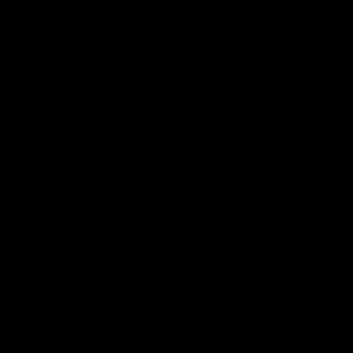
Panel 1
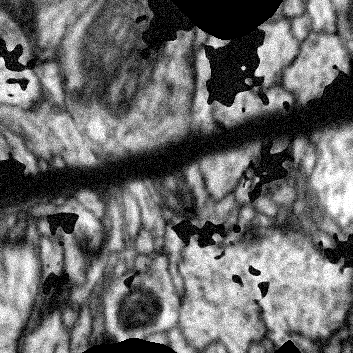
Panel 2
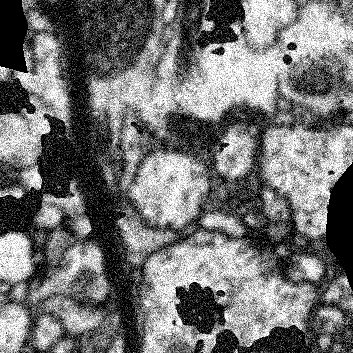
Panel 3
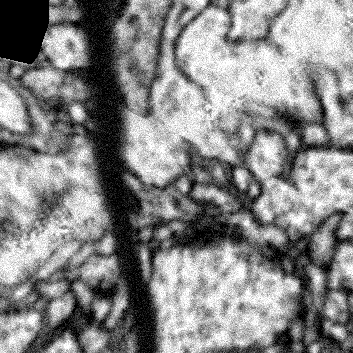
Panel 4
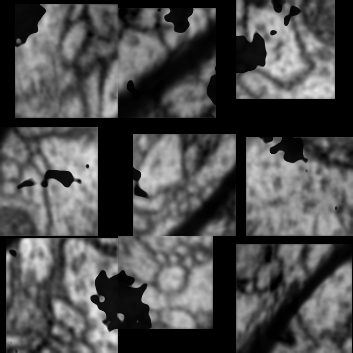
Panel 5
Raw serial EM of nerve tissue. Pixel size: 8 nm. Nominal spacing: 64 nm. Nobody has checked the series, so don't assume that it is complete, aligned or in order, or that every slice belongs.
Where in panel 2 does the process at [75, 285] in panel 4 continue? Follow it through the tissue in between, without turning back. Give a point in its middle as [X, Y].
[74, 263]

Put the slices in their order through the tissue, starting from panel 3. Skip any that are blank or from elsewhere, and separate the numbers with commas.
3, 5, 2, 4

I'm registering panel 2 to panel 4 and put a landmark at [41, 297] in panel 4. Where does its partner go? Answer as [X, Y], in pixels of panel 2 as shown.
[28, 226]

